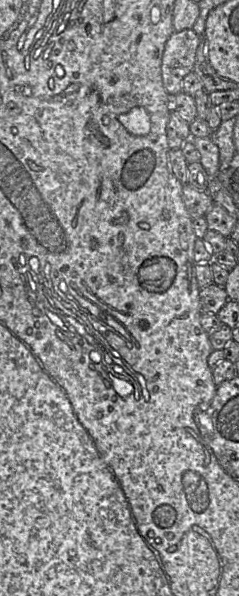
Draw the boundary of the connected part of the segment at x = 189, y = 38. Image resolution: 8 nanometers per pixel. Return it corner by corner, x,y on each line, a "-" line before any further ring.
192,28
174,32
168,39
162,58
162,79
172,97
183,92
183,78
193,71
199,36

